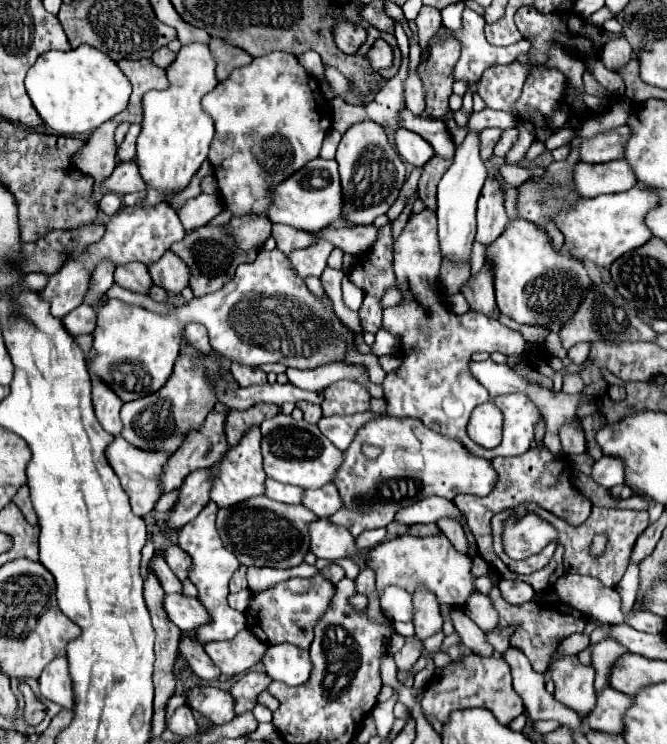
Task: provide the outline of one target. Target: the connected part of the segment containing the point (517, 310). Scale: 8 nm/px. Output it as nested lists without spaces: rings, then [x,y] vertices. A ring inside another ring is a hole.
[[[521,218],[511,220],[509,226],[505,228],[505,232],[493,244],[487,246],[485,260],[493,268],[497,308],[501,310],[501,314],[513,318],[519,324],[539,324],[539,326],[545,326],[545,328],[557,332],[573,316],[585,290],[591,286],[591,278],[587,276],[587,270],[579,260],[567,258],[567,256],[555,252],[549,238],[535,224],[521,220]]]

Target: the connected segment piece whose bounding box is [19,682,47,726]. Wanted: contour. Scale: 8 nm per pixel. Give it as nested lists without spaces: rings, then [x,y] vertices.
[[[25,682],[19,684],[19,690],[23,692],[23,698],[25,698],[23,718],[25,718],[25,722],[27,722],[29,726],[37,726],[37,724],[45,718],[47,708],[45,708],[45,704],[43,704],[35,694],[33,694],[33,690],[31,690]]]

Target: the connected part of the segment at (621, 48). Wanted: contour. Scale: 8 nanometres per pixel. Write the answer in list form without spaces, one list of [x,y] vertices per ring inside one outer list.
[[[617,36],[617,38],[609,40],[607,44],[603,44],[599,58],[609,70],[619,70],[623,64],[629,62],[631,54],[633,54],[633,50],[631,50],[631,44],[625,40],[625,36]]]

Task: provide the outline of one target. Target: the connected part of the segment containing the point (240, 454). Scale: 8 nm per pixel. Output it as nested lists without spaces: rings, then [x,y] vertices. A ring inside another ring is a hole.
[[[251,426],[245,436],[241,438],[241,442],[237,446],[231,446],[225,456],[215,464],[211,466],[211,500],[219,506],[219,508],[225,508],[225,506],[233,506],[237,502],[243,502],[251,496],[259,496],[263,494],[263,482],[265,482],[265,472],[263,472],[263,458],[261,458],[261,450],[259,450],[259,444],[261,444],[261,432],[259,432],[259,426]]]

